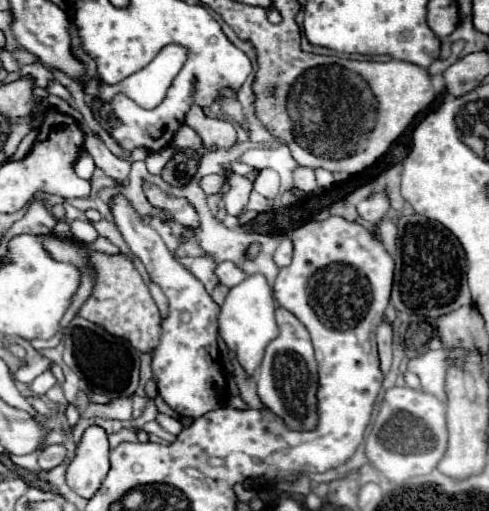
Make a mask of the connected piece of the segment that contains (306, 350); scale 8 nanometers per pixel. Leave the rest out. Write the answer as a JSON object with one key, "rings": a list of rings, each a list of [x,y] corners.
{"rings":[[[276,309],[278,337],[268,343],[264,351],[262,365],[258,367],[256,383],[258,395],[270,411],[286,421],[290,429],[314,429],[316,425],[316,389],[318,389],[318,371],[314,361],[314,351],[310,343],[308,329],[290,313],[288,309]]]}

